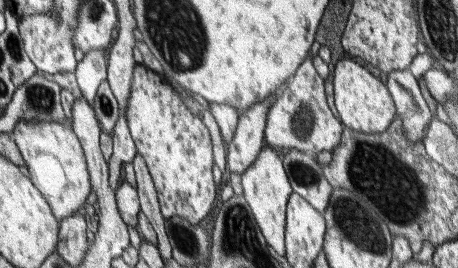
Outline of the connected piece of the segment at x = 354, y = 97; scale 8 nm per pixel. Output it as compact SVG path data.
M338 60L336 66L332 68L332 80L328 80L330 86L330 96L334 98L334 110L344 122L346 128L358 130L358 132L384 132L394 116L394 100L384 84L384 80L374 78L368 70L364 70L360 64L352 60Z

